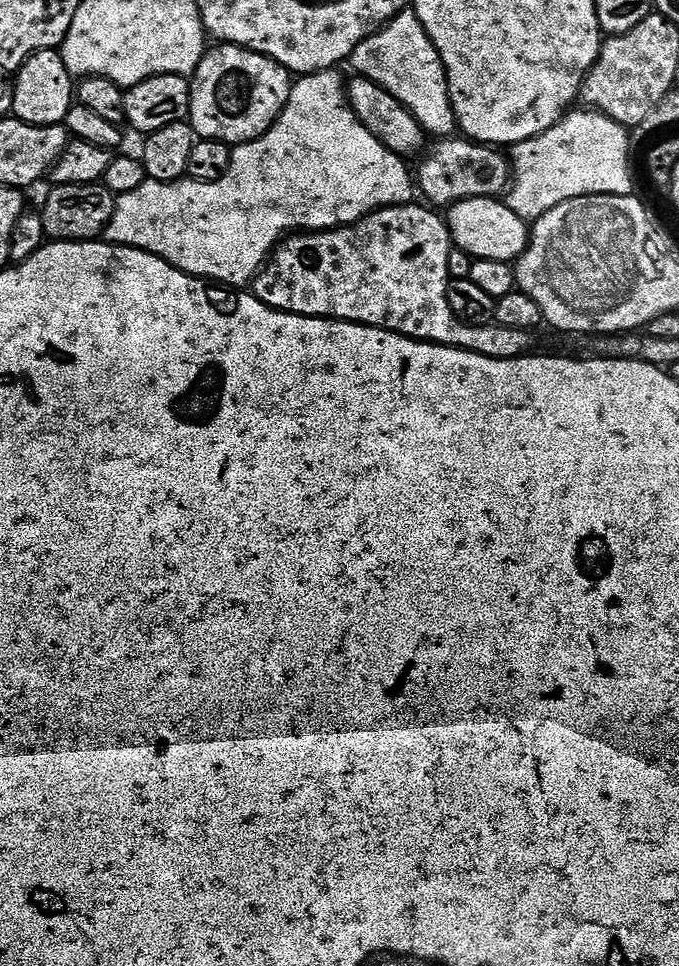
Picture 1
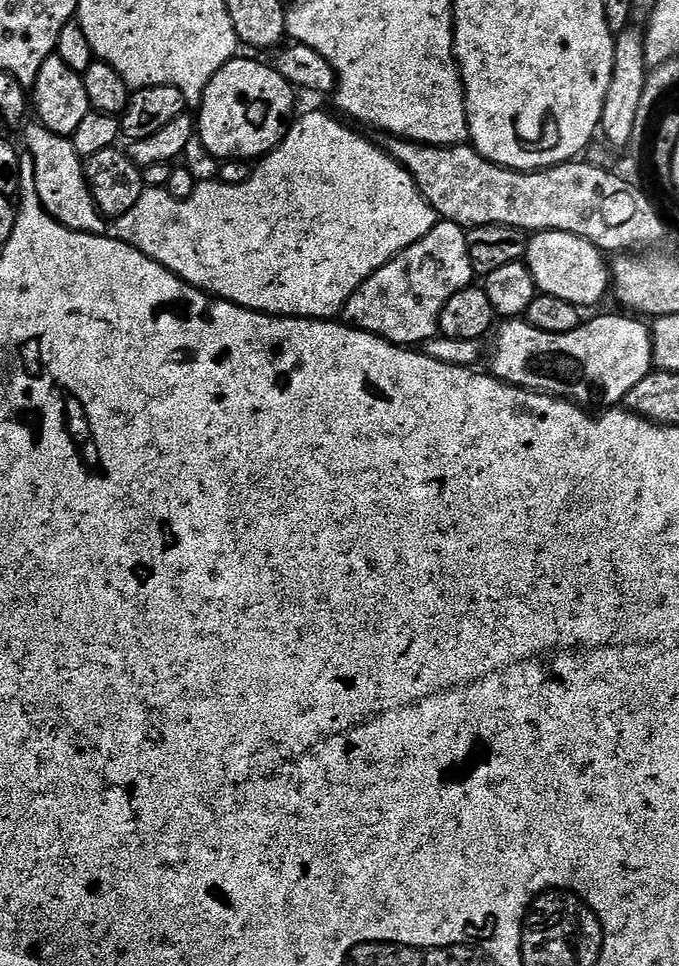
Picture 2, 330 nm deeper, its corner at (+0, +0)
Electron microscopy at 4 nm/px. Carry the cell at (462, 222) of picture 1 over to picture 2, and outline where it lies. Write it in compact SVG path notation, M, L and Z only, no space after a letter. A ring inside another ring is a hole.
M537 232L529 239L526 263L530 274L534 274L537 289L545 296L566 298L566 302L585 309L592 308L604 295L610 292L610 264L605 253L596 245L569 232Z

